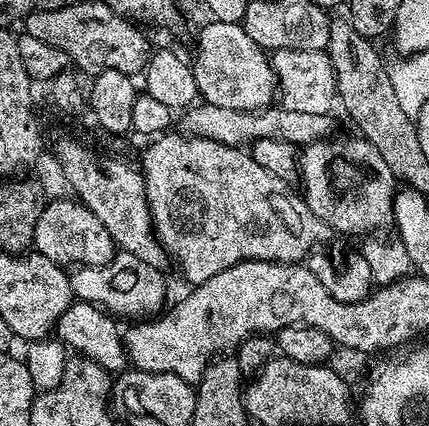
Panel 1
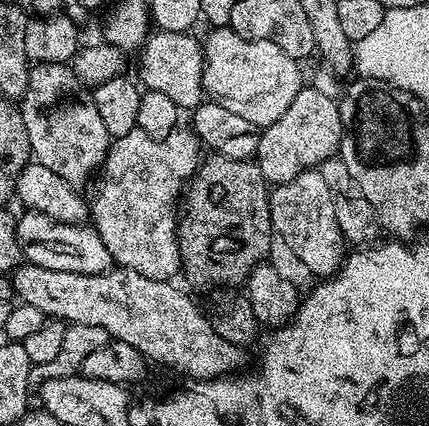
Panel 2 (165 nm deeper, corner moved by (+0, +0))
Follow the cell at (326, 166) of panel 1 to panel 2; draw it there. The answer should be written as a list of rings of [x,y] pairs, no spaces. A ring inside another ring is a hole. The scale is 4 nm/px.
[[[302,86],[290,102],[290,110],[260,133],[254,162],[262,170],[264,179],[275,186],[294,178],[299,172],[315,169],[322,161],[337,155],[342,138],[340,105],[317,88]]]

